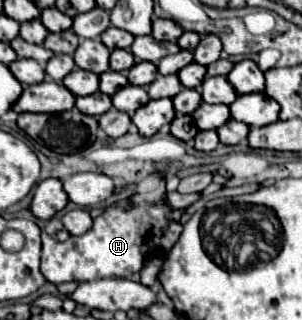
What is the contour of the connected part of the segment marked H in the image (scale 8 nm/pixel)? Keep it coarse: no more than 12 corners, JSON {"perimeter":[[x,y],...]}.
{"perimeter":[[166,187],[116,201],[80,237],[44,230],[58,285],[140,273],[180,239]]}

